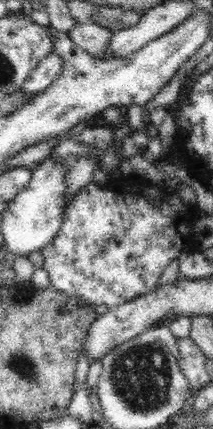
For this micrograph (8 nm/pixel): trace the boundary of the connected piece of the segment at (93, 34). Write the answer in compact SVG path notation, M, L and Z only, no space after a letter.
M75 20L73 30L69 30L67 35L78 47L97 57L105 54L105 48L109 46L113 31L96 24L79 24Z

